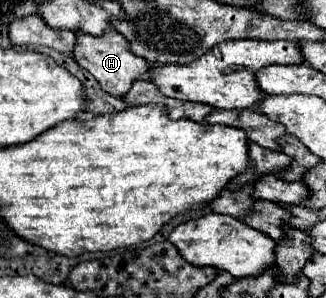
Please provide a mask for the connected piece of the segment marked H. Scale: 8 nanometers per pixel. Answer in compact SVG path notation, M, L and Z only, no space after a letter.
M107 29L105 35L101 35L101 37L77 33L73 57L83 69L87 69L99 81L103 91L107 91L109 95L115 95L115 97L123 97L137 79L149 77L149 71L153 67L147 59L133 55L133 51L129 51L129 41L123 35L119 35L115 29Z

